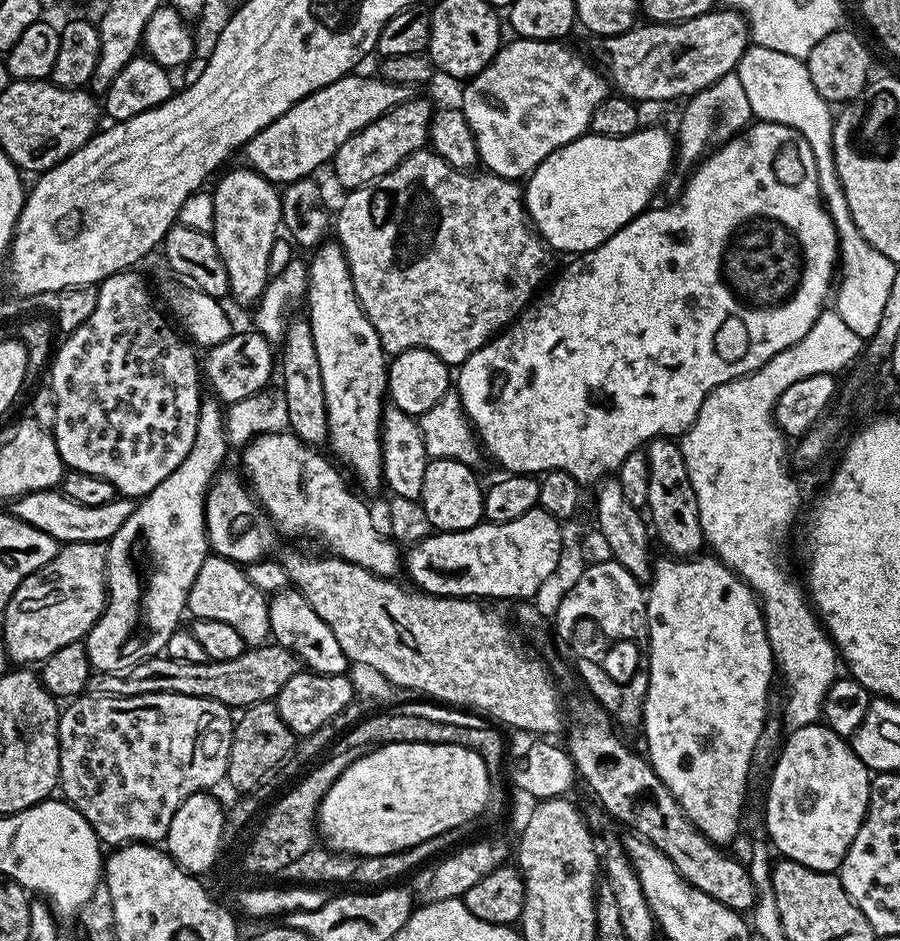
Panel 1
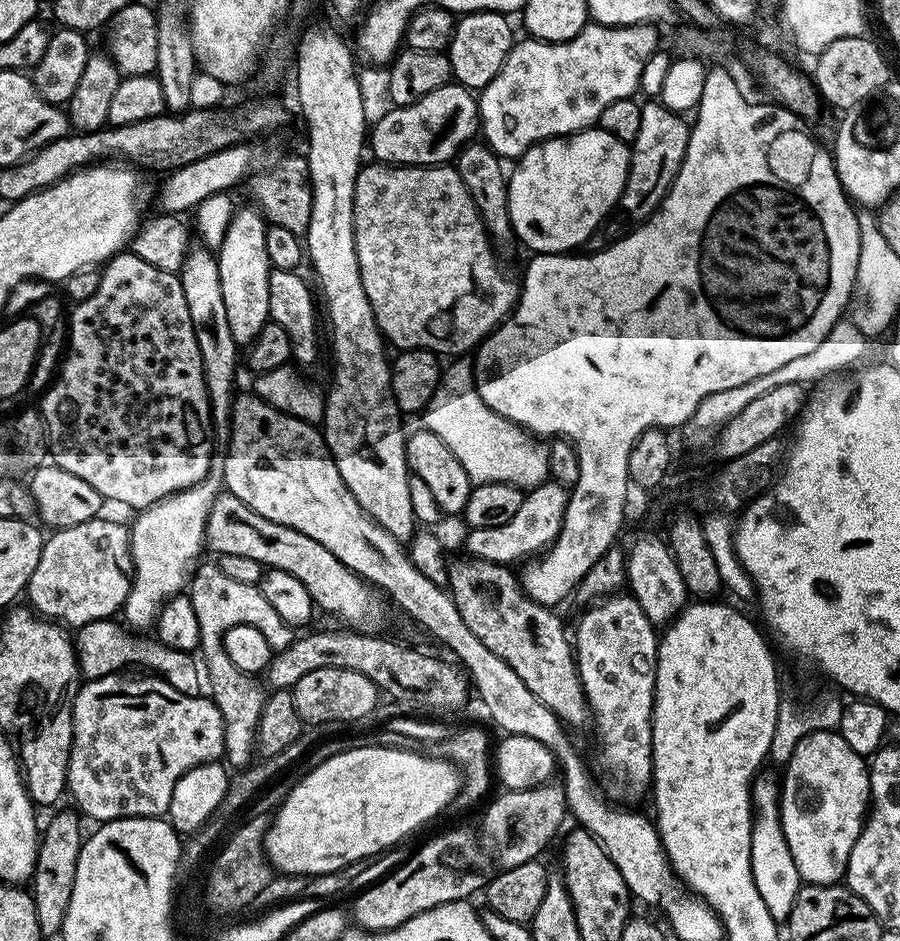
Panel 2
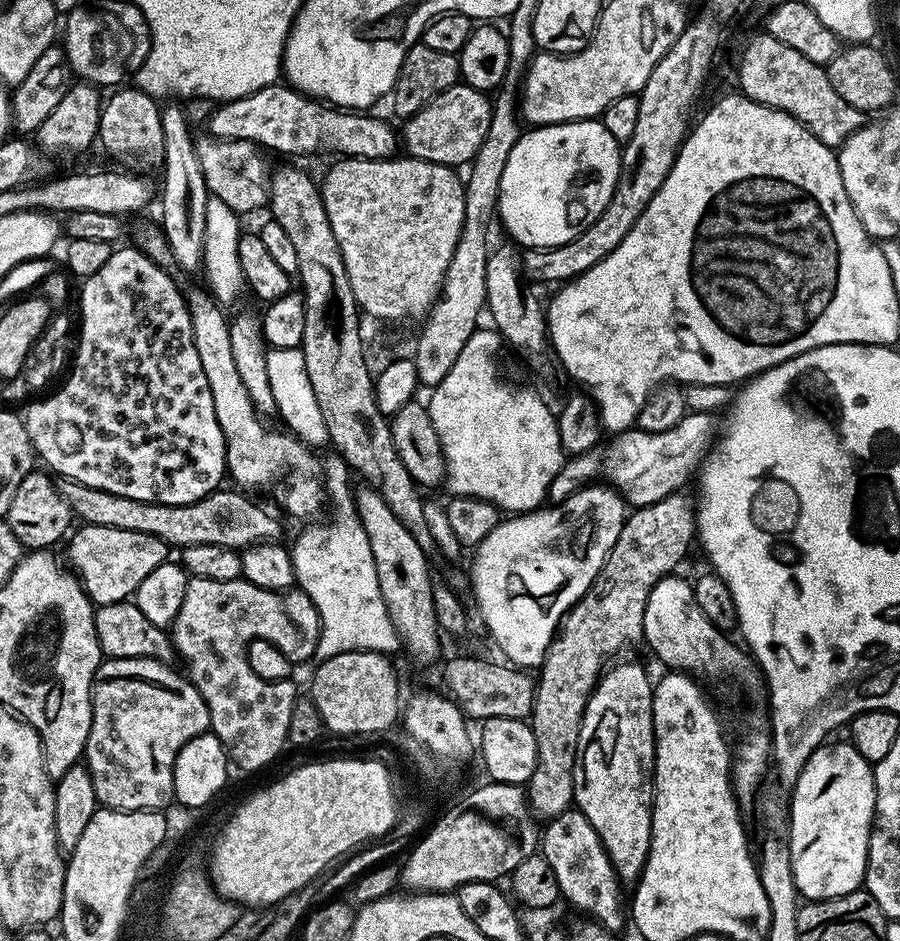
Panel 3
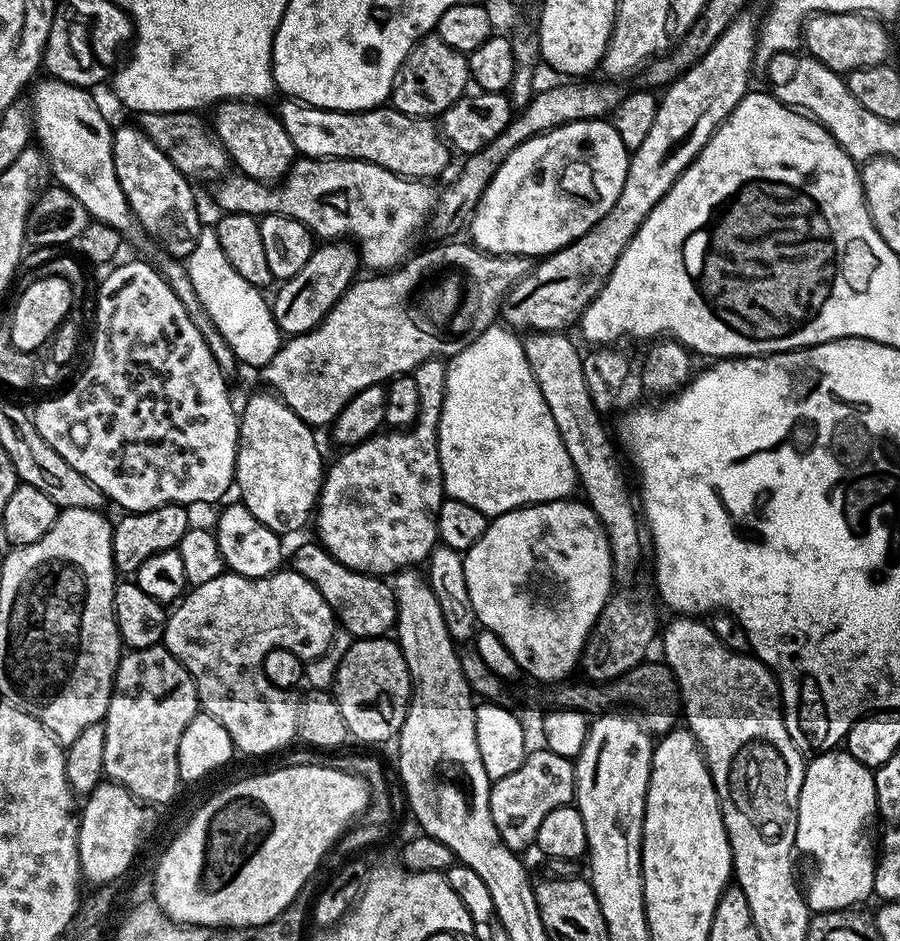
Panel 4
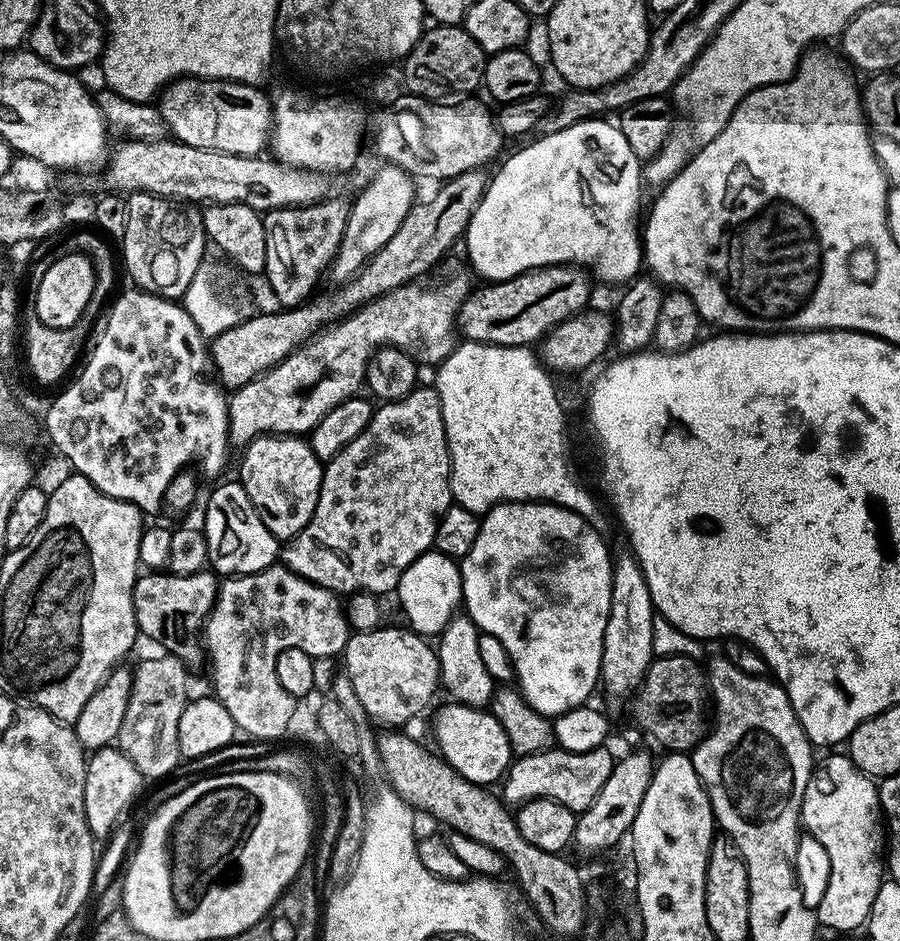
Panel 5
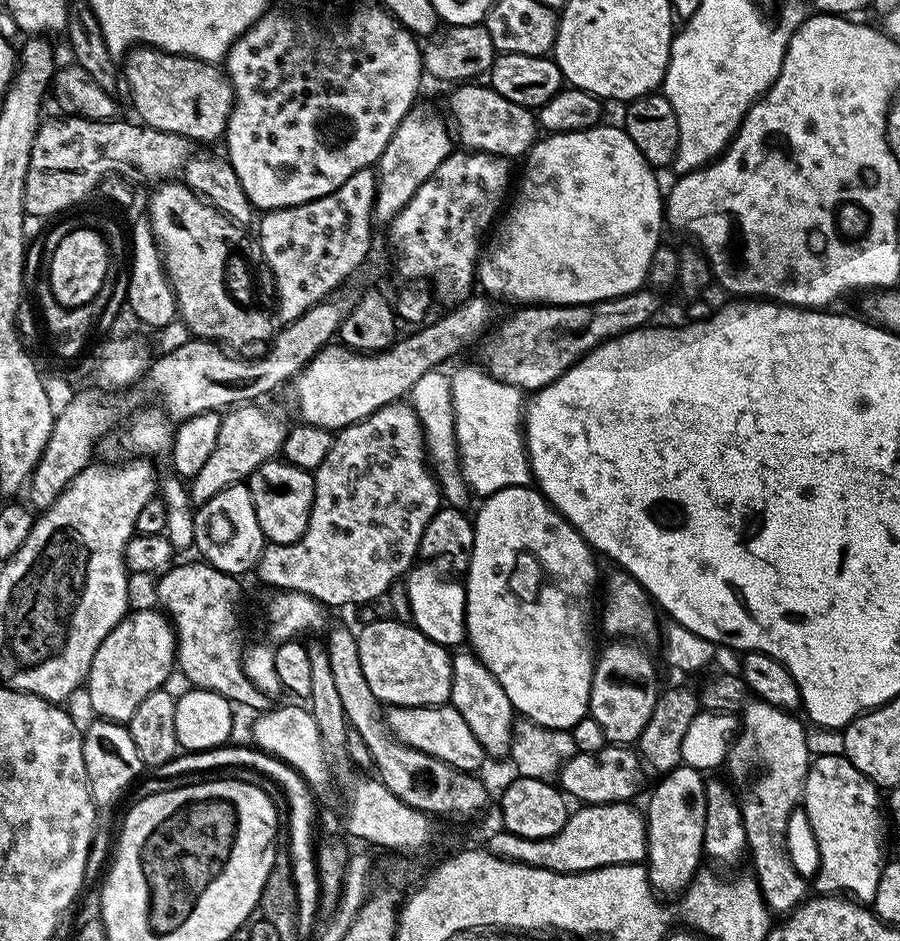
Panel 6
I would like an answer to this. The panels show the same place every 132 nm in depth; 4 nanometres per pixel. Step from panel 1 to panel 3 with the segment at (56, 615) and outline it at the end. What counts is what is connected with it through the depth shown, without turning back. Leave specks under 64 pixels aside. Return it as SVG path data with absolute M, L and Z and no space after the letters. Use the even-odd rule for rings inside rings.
M84 524L71 533L67 541L68 552L72 555L75 571L82 577L93 605L113 604L119 600L135 597L138 586L142 586L142 578L150 574L159 564L169 559L169 545L165 544L154 534L142 534L138 530L118 530L118 526L98 526L97 524Z

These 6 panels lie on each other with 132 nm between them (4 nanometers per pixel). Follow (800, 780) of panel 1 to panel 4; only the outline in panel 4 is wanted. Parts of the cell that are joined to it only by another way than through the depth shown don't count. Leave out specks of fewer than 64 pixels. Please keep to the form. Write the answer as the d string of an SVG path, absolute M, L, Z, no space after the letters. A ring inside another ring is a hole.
M833 750L813 755L807 761L802 778L802 790L798 798L798 826L796 827L796 850L801 857L812 856L816 863L816 877L806 884L806 899L813 913L833 912L843 908L863 905L867 896L873 895L877 853L872 852L872 823L878 820L876 806L876 778L873 769L846 750Z

